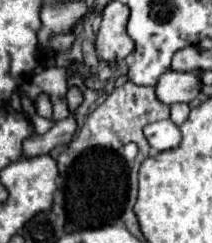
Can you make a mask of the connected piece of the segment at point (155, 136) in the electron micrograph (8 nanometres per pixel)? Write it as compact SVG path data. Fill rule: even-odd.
M163 120L163 122L153 122L147 124L143 128L145 138L149 140L149 146L157 152L165 152L165 150L173 150L179 146L181 142L181 132L179 128L171 122L171 120Z

